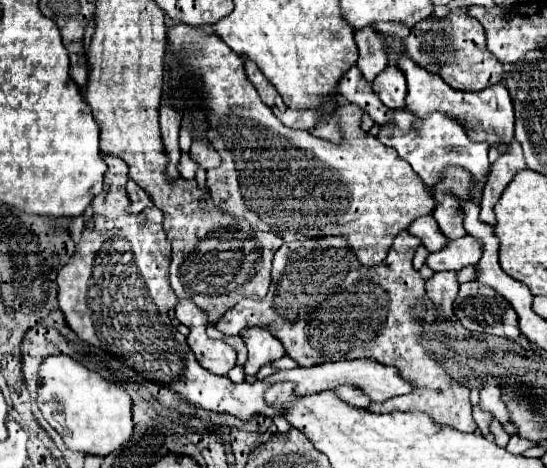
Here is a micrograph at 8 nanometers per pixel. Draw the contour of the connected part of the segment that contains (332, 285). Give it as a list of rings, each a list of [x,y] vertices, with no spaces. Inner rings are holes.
[[[317,238],[307,242],[287,242],[283,244],[273,258],[271,268],[271,286],[263,300],[241,300],[237,306],[227,310],[215,328],[223,334],[239,334],[245,328],[267,328],[285,348],[285,354],[291,356],[299,366],[317,366],[323,362],[337,362],[337,360],[357,360],[357,358],[371,358],[383,366],[395,366],[403,380],[411,382],[415,388],[407,396],[395,396],[387,402],[373,402],[367,406],[371,412],[425,412],[435,422],[457,428],[461,432],[475,432],[477,424],[471,416],[471,402],[469,402],[469,388],[445,370],[441,360],[429,356],[429,352],[421,344],[423,324],[419,316],[423,316],[425,304],[425,280],[413,268],[413,256],[417,248],[395,248],[391,246],[385,262],[375,268],[359,266],[353,252],[331,252],[325,254],[325,240],[333,238]]]

